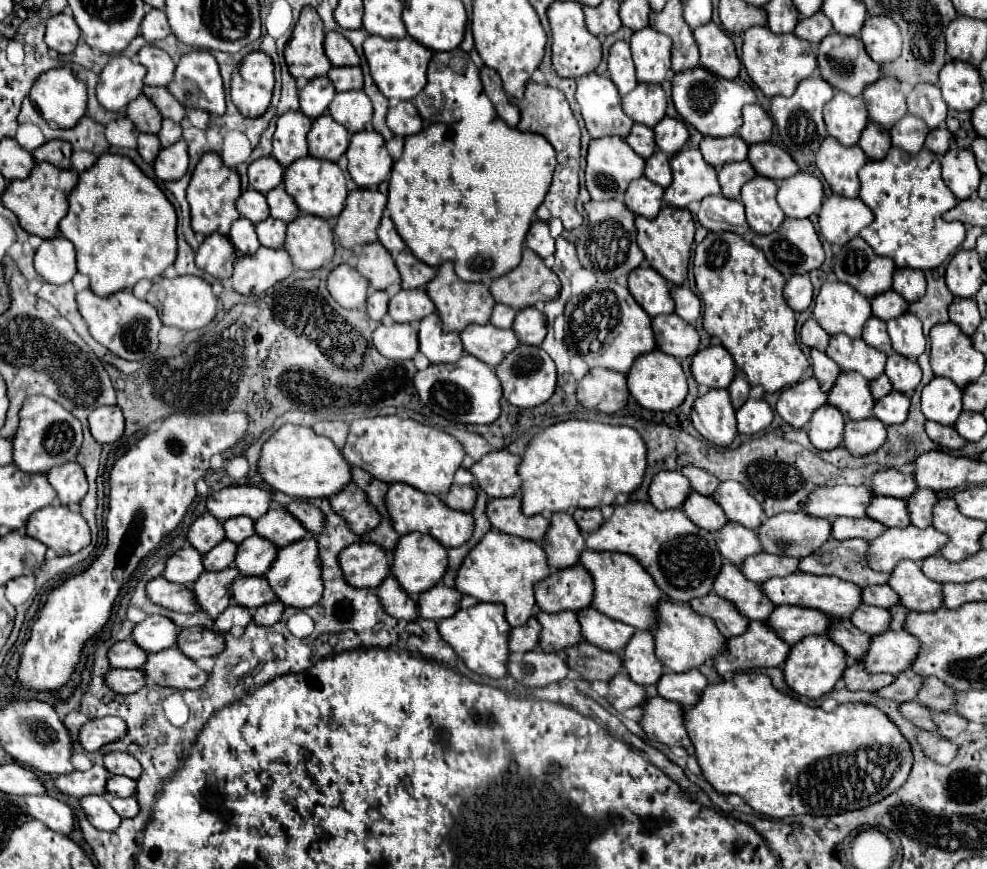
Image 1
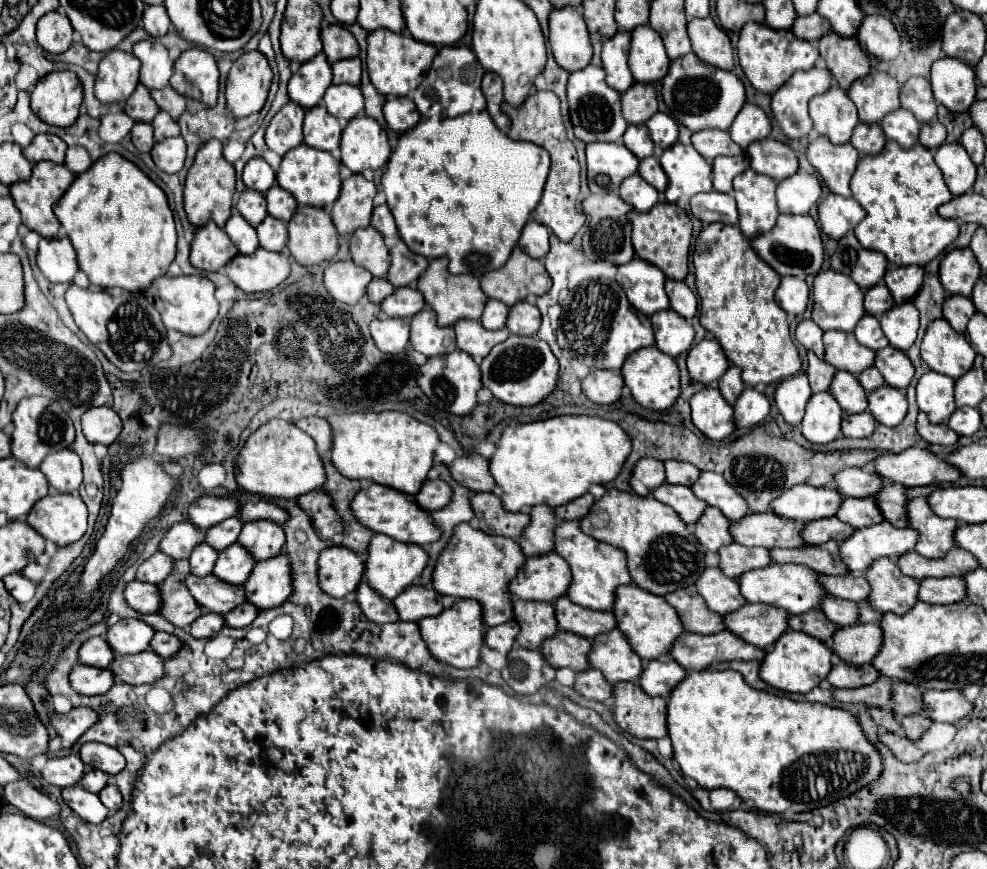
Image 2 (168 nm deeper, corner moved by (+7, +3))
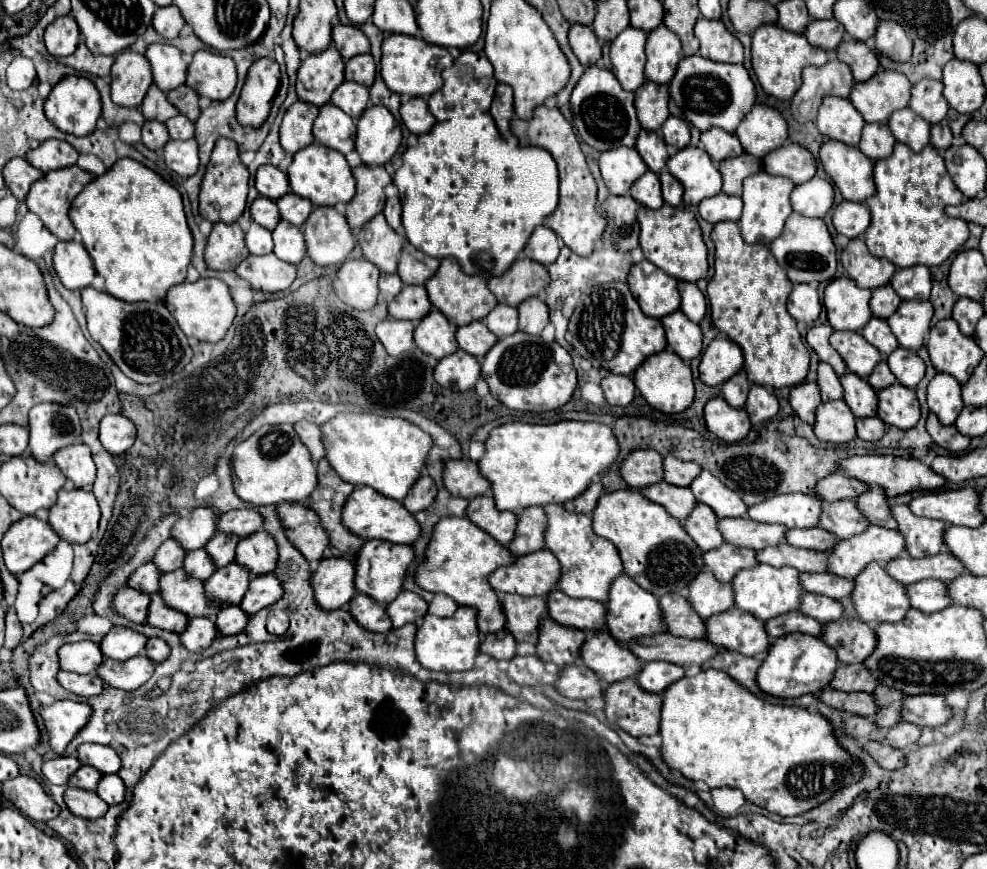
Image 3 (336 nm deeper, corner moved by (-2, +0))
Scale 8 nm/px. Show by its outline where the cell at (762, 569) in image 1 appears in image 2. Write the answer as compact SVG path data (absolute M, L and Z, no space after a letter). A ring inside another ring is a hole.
M735 542L719 548L717 556L721 572L729 578L739 578L743 572L771 564L767 548L743 548Z

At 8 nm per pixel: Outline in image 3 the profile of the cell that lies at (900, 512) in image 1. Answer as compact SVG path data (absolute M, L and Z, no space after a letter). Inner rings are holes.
M844 499L828 503L828 507L824 507L824 515L820 517L820 527L830 533L836 533L840 539L848 539L852 535L864 533L870 527L870 521L864 517L858 503Z

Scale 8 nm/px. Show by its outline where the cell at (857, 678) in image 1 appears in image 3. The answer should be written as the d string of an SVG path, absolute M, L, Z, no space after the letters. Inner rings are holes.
M840 665L830 687L838 691L874 693L874 689L878 687L878 679L868 671L866 665Z

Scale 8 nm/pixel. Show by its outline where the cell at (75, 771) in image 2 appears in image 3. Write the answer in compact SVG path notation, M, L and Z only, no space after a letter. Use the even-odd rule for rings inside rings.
M58 757L58 759L50 759L42 765L42 773L44 777L54 783L54 785L66 785L68 779L80 769L80 761L78 757Z

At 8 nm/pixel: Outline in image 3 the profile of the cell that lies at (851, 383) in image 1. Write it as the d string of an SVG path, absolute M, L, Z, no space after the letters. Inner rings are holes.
M844 373L840 381L844 387L844 401L848 403L852 413L856 417L874 417L878 409L878 399L872 385L854 373Z

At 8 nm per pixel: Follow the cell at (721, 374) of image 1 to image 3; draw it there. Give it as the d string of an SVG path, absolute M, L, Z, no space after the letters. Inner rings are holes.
M716 337L702 353L700 381L710 387L722 385L744 367L742 351L728 337Z

